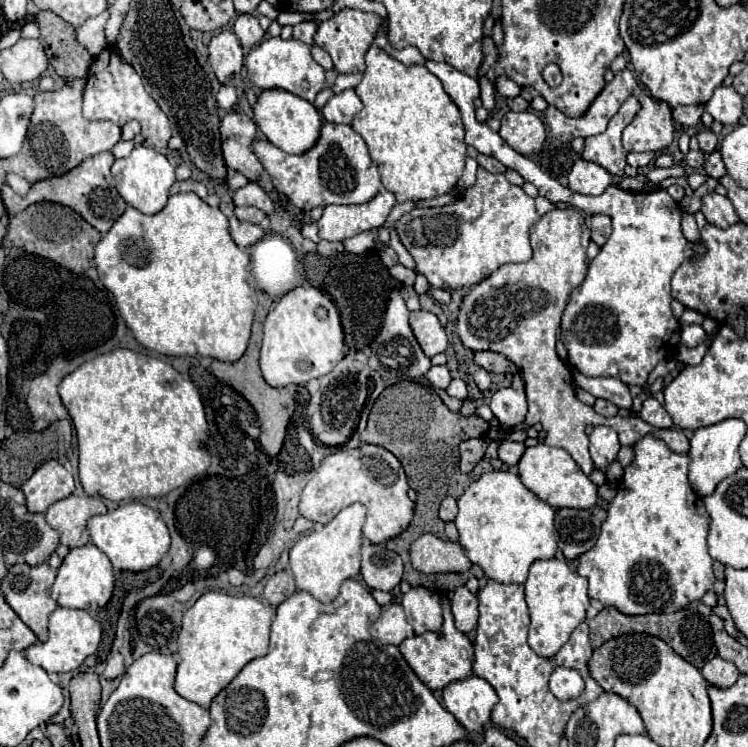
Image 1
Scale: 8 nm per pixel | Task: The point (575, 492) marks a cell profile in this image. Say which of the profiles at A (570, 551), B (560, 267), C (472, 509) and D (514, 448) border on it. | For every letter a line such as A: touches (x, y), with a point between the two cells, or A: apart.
A: touches (576, 508)
B: touches (568, 454)
C: touches (532, 490)
D: touches (520, 457)

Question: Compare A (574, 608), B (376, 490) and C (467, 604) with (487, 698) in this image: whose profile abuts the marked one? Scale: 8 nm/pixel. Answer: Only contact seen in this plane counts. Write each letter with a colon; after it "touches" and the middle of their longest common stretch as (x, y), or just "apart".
A: apart
B: apart
C: apart

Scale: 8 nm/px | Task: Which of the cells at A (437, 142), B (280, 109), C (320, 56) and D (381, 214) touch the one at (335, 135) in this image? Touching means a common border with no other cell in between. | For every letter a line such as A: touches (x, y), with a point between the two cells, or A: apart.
A: touches (369, 154)
B: touches (297, 154)
C: apart
D: touches (354, 204)

